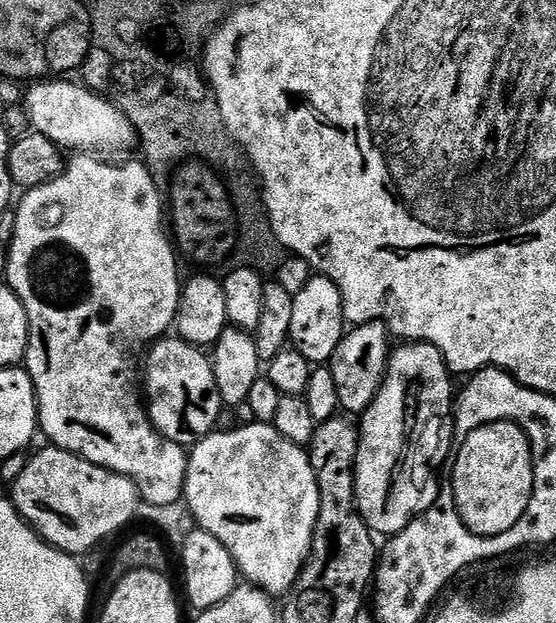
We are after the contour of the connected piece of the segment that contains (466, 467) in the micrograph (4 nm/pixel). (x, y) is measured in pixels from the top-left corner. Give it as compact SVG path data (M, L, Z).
M492 421L476 428L459 444L453 463L450 488L464 526L477 537L493 537L514 527L533 491L532 446L524 429L513 421Z

